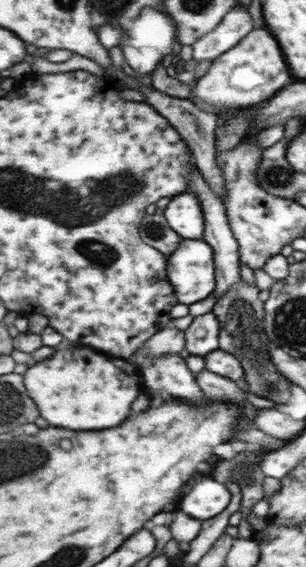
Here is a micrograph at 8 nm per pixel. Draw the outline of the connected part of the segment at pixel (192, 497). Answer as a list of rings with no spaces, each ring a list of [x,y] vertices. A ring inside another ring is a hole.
[[[201,478],[189,492],[183,494],[179,502],[179,510],[187,516],[199,521],[207,521],[219,514],[229,502],[230,492],[219,482],[211,478]]]

